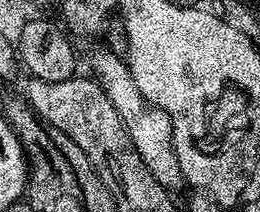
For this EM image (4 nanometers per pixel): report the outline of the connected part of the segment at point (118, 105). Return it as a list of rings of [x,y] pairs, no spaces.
[[[104,49],[101,53],[90,54],[88,69],[87,72],[92,80],[102,87],[106,99],[114,103],[114,111],[118,111],[118,119],[122,119],[130,135],[130,143],[134,143],[134,151],[138,151],[138,155],[142,155],[142,163],[146,163],[146,171],[150,171],[150,175],[158,179],[158,183],[167,193],[179,194],[179,189],[184,185],[186,169],[181,157],[174,155],[174,131],[170,123],[170,115],[166,115],[166,111],[150,103],[146,95],[138,91],[138,85],[134,83],[134,77],[130,75],[127,60],[121,54],[119,57],[114,50]]]

